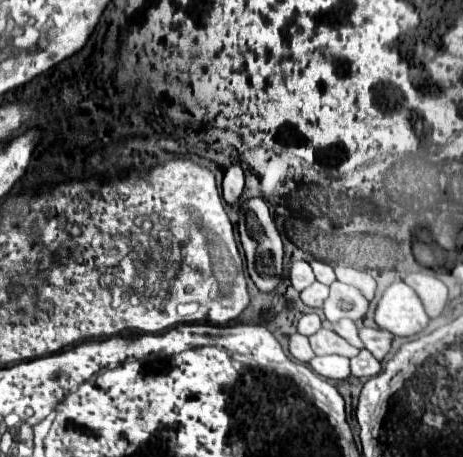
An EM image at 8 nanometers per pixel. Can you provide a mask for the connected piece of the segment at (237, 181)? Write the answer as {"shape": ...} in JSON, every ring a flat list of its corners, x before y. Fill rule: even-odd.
{"shape":[[232,165,222,181,222,191,224,191,224,201,228,205,240,205,242,193,244,193,244,171,240,165]]}

